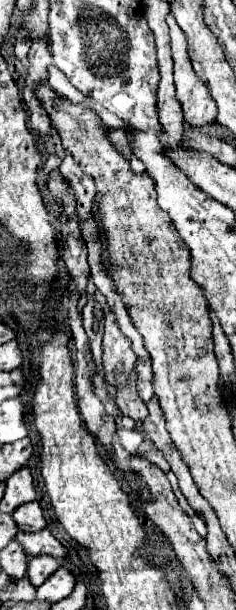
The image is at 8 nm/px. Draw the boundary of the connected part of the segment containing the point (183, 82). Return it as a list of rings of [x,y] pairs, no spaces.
[[[167,16],[167,24],[171,32],[175,88],[177,88],[177,98],[183,106],[185,122],[191,126],[209,124],[217,116],[215,100],[211,98],[207,82],[203,82],[193,70],[189,50],[187,50],[187,38],[183,36],[183,30],[175,24],[173,16]]]

